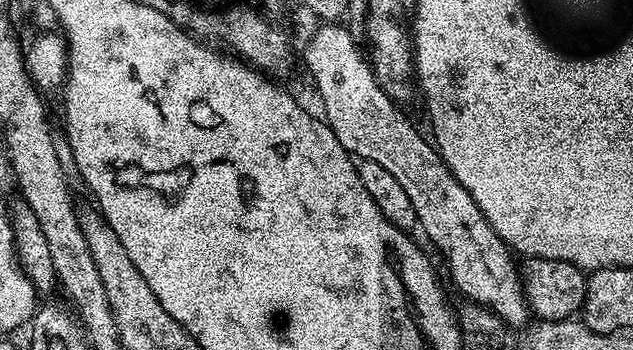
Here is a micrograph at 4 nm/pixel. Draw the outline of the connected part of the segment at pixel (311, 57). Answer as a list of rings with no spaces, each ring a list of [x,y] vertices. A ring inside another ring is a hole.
[[[324,22],[319,26],[321,28],[313,34],[312,41],[304,52],[304,60],[308,63],[309,70],[316,75],[316,88],[324,99],[323,115],[338,142],[353,157],[361,161],[378,162],[378,166],[385,168],[389,174],[394,174],[394,179],[402,185],[402,190],[406,190],[410,202],[414,202],[414,214],[419,227],[424,227],[429,242],[444,255],[457,290],[468,296],[464,298],[479,304],[481,308],[489,308],[505,325],[513,324],[514,327],[523,329],[529,323],[530,309],[528,300],[524,297],[522,272],[518,264],[516,268],[517,257],[512,249],[493,230],[482,210],[478,210],[478,202],[470,198],[466,186],[458,182],[458,178],[446,166],[439,151],[429,141],[428,145],[423,134],[400,113],[401,105],[385,94],[376,80],[369,57],[364,57],[364,52],[356,45],[355,38],[343,28],[345,25],[340,22]]]

